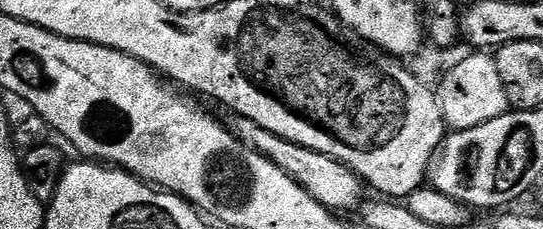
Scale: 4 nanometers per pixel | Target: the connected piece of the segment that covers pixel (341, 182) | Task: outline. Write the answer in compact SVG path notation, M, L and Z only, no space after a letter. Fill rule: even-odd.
M236 117L233 123L233 129L239 138L244 139L255 150L260 150L267 158L273 160L275 164L288 175L299 186L307 190L315 197L321 205L330 208L332 211L341 212L342 209L355 202L359 198L360 179L354 170L350 170L343 162L339 162L336 158L330 158L328 154L322 154L316 150L310 150L304 146L299 146L296 142L285 140L281 136L277 136L273 132L269 132L265 128L261 128L253 120L248 118Z

